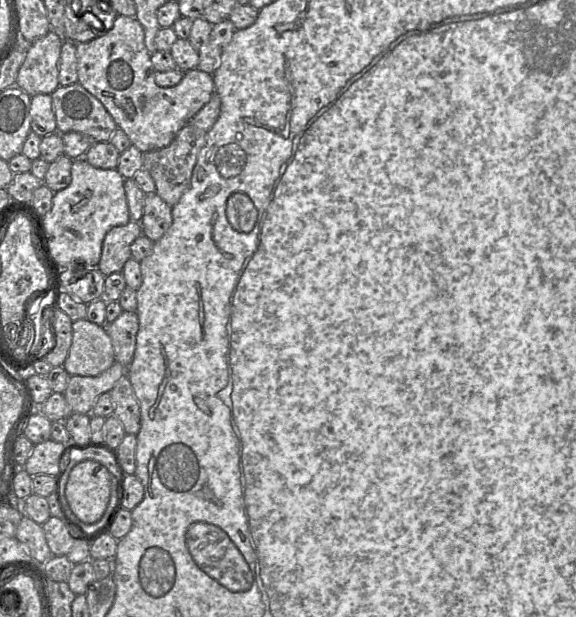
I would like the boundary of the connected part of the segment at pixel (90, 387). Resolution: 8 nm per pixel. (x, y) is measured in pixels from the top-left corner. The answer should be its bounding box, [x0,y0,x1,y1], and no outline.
[63,361,126,415]

